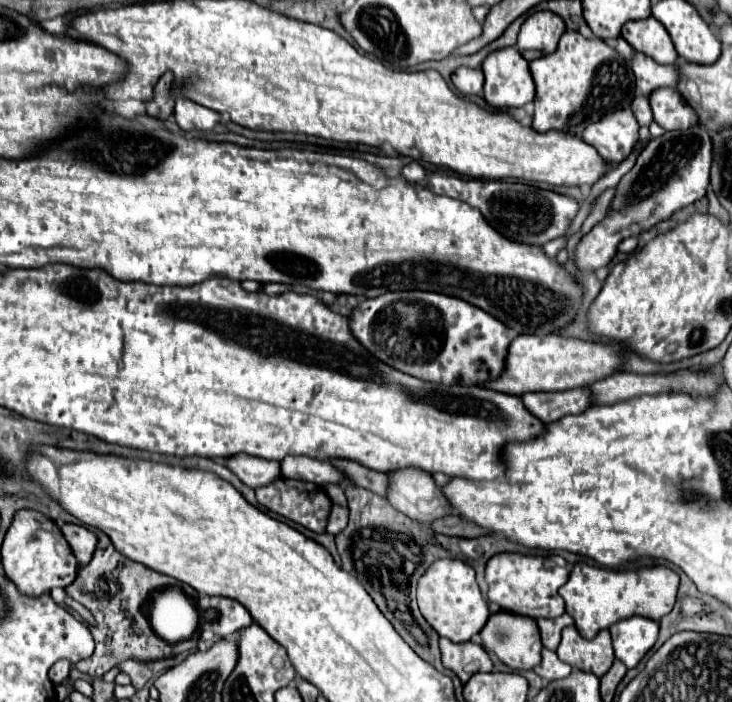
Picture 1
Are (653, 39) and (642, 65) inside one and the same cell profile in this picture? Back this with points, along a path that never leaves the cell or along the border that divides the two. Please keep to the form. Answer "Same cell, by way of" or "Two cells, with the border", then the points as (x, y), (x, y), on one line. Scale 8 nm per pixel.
Two cells, with the border (636, 52), (642, 53), (643, 55), (647, 55), (647, 57), (651, 57), (651, 59), (654, 59), (657, 63), (660, 64), (678, 65)

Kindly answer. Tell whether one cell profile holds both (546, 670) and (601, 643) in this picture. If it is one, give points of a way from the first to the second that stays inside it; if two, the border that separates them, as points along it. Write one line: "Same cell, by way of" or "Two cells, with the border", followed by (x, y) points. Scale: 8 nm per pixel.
Two cells, with the border (556, 651), (557, 655), (559, 656), (559, 659), (571, 665), (572, 668)

